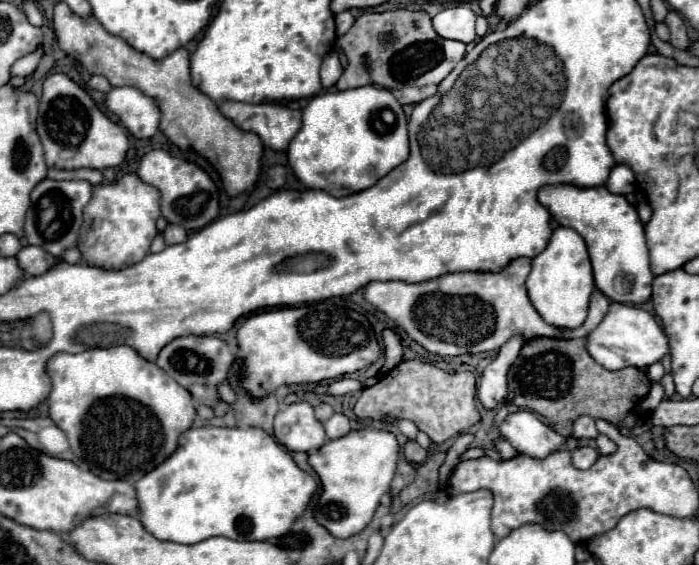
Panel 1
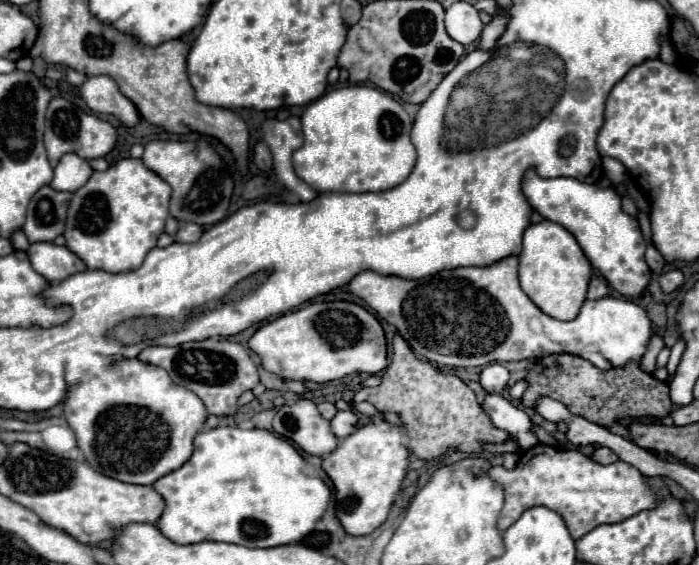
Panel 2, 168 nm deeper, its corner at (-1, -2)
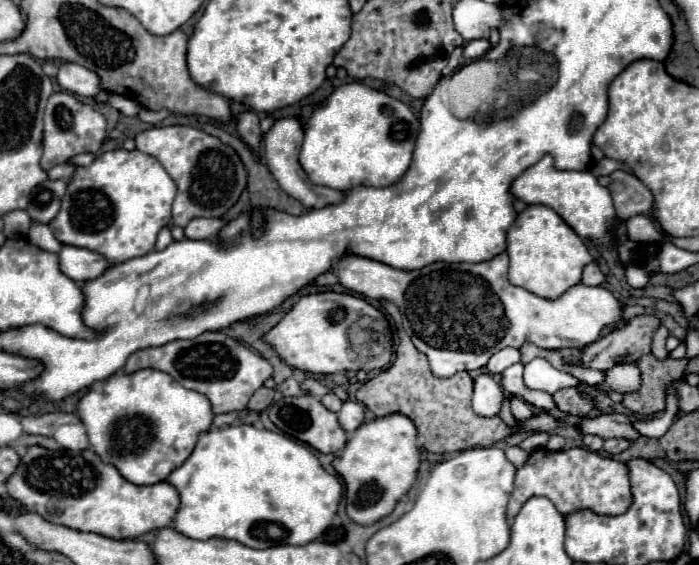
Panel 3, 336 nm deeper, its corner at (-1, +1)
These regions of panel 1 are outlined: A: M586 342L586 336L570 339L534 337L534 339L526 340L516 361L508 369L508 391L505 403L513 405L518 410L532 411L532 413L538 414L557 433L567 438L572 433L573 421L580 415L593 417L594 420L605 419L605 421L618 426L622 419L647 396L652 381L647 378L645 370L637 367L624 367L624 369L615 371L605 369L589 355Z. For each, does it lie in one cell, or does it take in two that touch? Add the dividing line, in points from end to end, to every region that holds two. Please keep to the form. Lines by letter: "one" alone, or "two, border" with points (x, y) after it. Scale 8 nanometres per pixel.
A: one

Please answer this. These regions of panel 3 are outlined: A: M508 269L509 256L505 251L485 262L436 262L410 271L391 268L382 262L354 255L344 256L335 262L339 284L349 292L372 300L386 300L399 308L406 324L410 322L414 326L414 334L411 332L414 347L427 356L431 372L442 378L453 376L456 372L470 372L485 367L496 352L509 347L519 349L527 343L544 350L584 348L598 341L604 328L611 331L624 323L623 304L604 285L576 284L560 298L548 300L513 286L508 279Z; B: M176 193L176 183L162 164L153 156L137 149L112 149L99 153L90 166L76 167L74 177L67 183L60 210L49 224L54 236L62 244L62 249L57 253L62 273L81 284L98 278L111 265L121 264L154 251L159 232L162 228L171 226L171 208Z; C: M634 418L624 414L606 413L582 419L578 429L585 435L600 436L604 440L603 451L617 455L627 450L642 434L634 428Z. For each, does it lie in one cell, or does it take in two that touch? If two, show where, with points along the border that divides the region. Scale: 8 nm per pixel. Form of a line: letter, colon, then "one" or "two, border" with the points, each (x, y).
A: one
B: two, border (62, 245), (69, 244), (95, 251), (111, 264)
C: two, border (604, 440), (609, 437), (617, 437), (632, 442)

